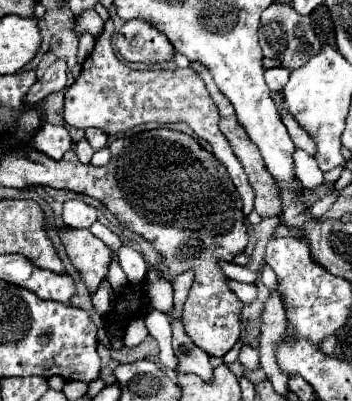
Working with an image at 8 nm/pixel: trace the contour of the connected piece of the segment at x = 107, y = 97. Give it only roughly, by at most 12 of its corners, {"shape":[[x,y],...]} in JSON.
{"shape":[[104,26],[62,118],[106,134],[186,122],[228,168],[244,216],[254,190],[192,68],[124,66]]}

